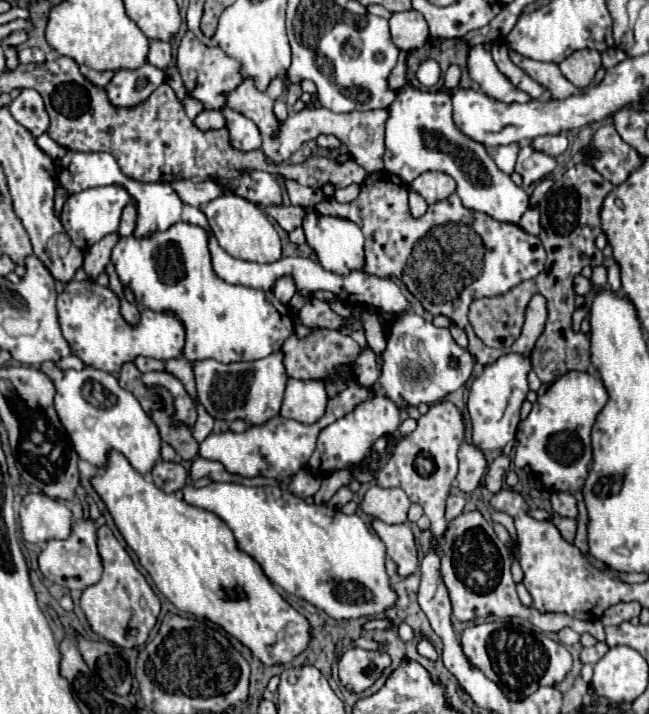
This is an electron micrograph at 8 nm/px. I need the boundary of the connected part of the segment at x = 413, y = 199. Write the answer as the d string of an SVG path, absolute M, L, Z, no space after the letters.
M409 190L409 207L411 214L414 218L419 218L425 214L428 204L426 201L417 193Z

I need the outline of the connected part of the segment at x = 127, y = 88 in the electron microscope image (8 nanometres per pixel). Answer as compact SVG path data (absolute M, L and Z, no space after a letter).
M146 62L136 70L118 70L106 86L106 92L112 104L128 108L144 102L164 82L164 70Z

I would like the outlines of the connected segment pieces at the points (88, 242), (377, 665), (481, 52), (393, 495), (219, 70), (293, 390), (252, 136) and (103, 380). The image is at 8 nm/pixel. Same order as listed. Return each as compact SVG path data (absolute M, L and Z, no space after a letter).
M102 186L102 188L88 188L84 192L72 194L62 208L62 226L68 232L74 246L80 250L88 250L92 244L102 240L104 236L118 230L122 208L132 202L128 192L120 186Z
M350 648L340 658L340 682L350 692L362 692L370 688L380 674L392 664L390 654L372 652L364 648Z
M474 46L470 48L468 56L468 70L470 76L480 84L482 92L488 94L494 100L502 102L502 94L506 102L528 102L530 96L516 88L494 64L490 52L486 46Z
M372 486L362 500L362 510L386 524L406 522L410 500L402 488Z
M188 30L178 46L178 56L176 56L176 68L182 76L184 88L190 98L202 102L204 110L222 110L226 106L226 98L230 92L234 92L242 82L242 66L238 60L230 58L224 50L220 48L206 48L196 36Z
M288 380L280 414L302 424L314 424L326 412L328 392L320 380Z
M224 108L222 110L224 118L226 118L226 128L232 136L232 144L236 144L236 148L248 152L252 148L260 148L262 140L260 140L260 132L256 128L256 124L252 120L248 120L244 114L232 110L232 108Z
M44 362L40 370L46 372L56 386L56 412L62 426L70 434L74 450L82 460L88 460L90 464L100 468L100 464L104 464L104 456L112 448L116 448L118 452L124 452L128 462L140 474L148 474L152 470L152 466L160 458L158 428L140 408L140 402L128 390L120 388L118 380L112 374L92 366L86 366L80 372L62 370L54 362Z

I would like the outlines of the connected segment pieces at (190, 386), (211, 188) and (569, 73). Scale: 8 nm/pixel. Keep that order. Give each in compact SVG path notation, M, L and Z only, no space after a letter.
M178 222L172 228L168 228L166 232L156 232L144 240L136 240L134 236L120 238L112 250L112 262L116 266L120 282L134 292L136 302L142 308L150 308L156 312L172 312L174 316L178 316L184 322L184 328L186 328L184 356L180 356L176 360L168 360L166 370L170 374L174 374L186 386L186 392L192 398L196 398L194 378L192 378L192 362L204 360L204 358L214 358L224 364L260 360L260 358L266 358L272 352L280 350L280 344L286 340L286 336L292 334L292 324L288 318L282 320L282 314L274 306L272 292L246 288L246 286L232 286L216 276L216 272L212 270L212 264L210 264L208 234L200 226L194 226L188 222Z
M188 178L182 180L174 180L172 188L176 190L176 194L182 198L182 202L190 204L190 206L202 206L208 204L210 200L214 200L216 196L220 196L224 192L224 188L220 188L220 184L206 180L206 182L192 182Z
M596 50L574 52L572 56L568 56L568 60L564 60L560 64L562 74L580 90L584 90L592 84L598 68L600 68L600 52L596 52Z

